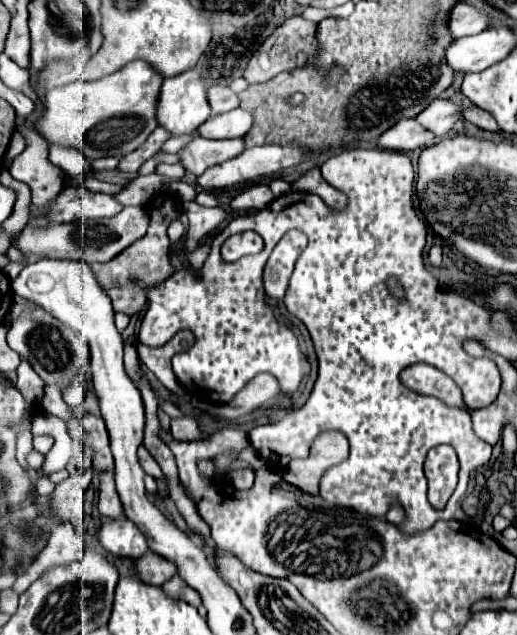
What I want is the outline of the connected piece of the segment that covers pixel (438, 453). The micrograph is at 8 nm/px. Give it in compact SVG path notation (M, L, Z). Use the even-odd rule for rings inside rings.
M439 445L427 453L425 476L428 481L428 500L436 509L442 509L458 483L459 461L450 445Z

